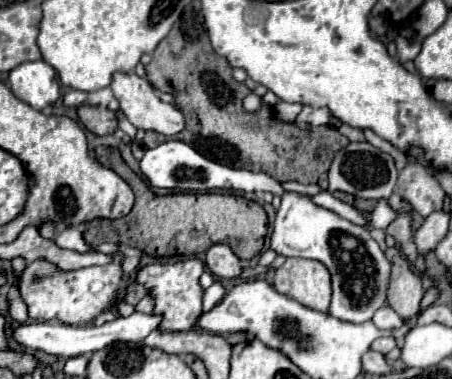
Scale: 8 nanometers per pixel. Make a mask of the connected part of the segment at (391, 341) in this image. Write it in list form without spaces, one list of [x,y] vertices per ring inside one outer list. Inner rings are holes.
[[[383,336],[383,338],[377,338],[377,340],[371,344],[371,350],[377,350],[377,352],[381,352],[381,354],[387,354],[387,352],[391,352],[395,346],[397,346],[397,344],[395,344],[395,338],[393,338],[393,336]]]

